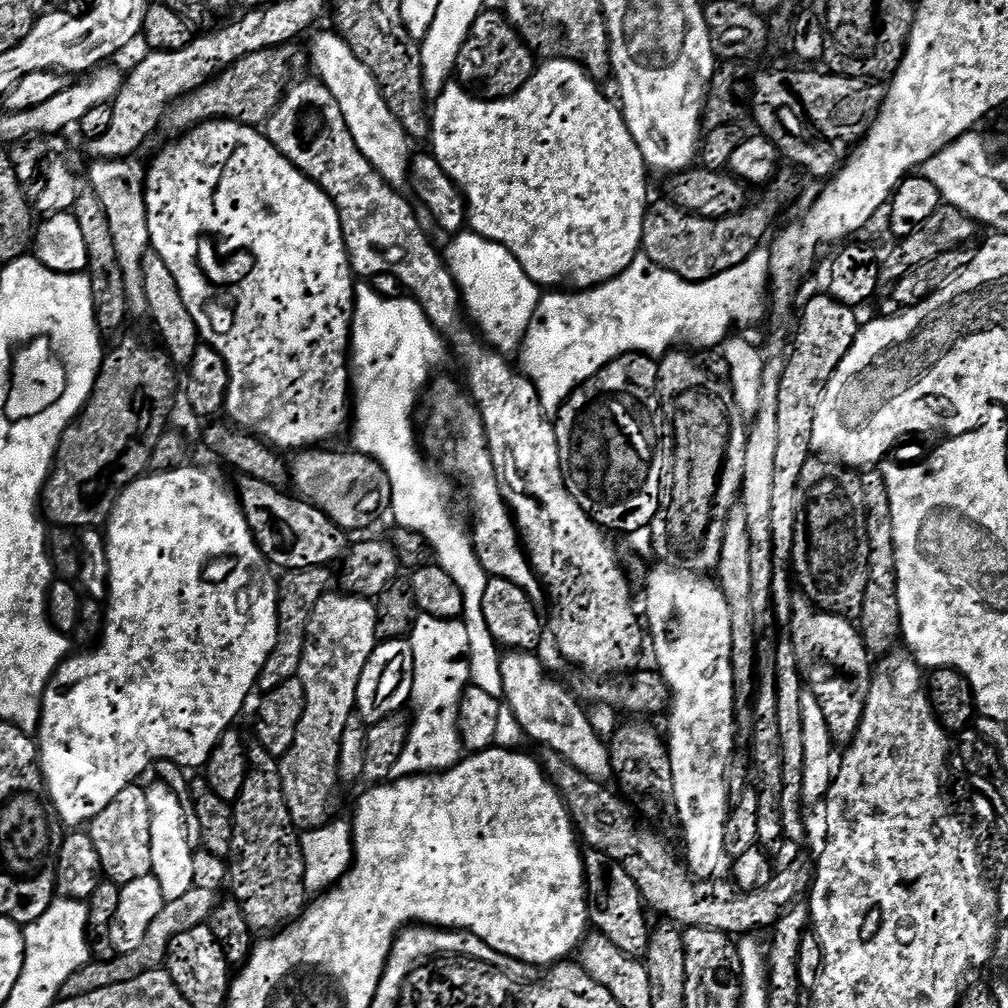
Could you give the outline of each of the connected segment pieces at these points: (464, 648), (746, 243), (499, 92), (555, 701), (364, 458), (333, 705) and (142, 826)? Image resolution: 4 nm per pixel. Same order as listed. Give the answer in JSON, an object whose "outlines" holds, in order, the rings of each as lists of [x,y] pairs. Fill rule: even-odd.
{"outlines":[[[[419,613],[416,617],[416,625],[410,633],[410,643],[412,645],[412,653],[414,654],[414,686],[412,687],[411,703],[416,704],[416,717],[413,715],[410,720],[410,727],[408,729],[408,741],[406,742],[402,754],[401,761],[407,760],[448,760],[444,762],[456,762],[461,759],[462,745],[460,737],[460,702],[464,697],[464,692],[467,691],[472,679],[470,674],[470,666],[468,665],[468,651],[470,650],[470,634],[466,634],[466,626],[463,619],[457,618],[454,620],[439,619],[437,616],[426,615]]],[[[777,171],[770,183],[763,189],[764,197],[760,201],[749,203],[748,207],[743,208],[738,214],[727,216],[726,218],[702,218],[693,212],[686,212],[682,208],[667,199],[661,198],[660,201],[649,203],[648,213],[644,219],[644,229],[642,230],[642,252],[649,256],[654,263],[678,274],[683,280],[709,280],[712,276],[722,274],[750,258],[757,248],[765,243],[764,235],[772,228],[772,223],[776,220],[776,215],[791,202],[796,196],[796,187],[800,180],[795,176],[795,171]]],[[[485,10],[470,26],[470,34],[456,59],[455,79],[473,96],[482,100],[505,100],[532,77],[538,60],[532,57],[528,44],[519,36],[517,25],[503,11]]],[[[509,651],[501,659],[502,686],[504,687],[504,700],[512,707],[512,716],[520,723],[520,728],[536,744],[541,744],[548,752],[557,752],[568,764],[573,764],[579,772],[586,774],[590,778],[604,782],[612,776],[612,759],[608,753],[608,744],[600,741],[600,736],[596,733],[594,725],[588,721],[586,713],[580,709],[580,704],[559,684],[556,680],[551,680],[544,673],[544,668],[540,665],[540,660],[532,652]]],[[[300,450],[295,453],[296,461],[290,464],[290,484],[295,495],[301,500],[313,504],[318,510],[330,517],[334,523],[349,534],[355,534],[359,528],[368,528],[380,516],[380,511],[389,507],[392,491],[388,476],[374,458],[355,450],[348,452],[324,452],[328,450]]],[[[325,594],[314,606],[310,622],[304,629],[304,653],[300,656],[298,679],[306,690],[306,710],[302,722],[298,722],[294,746],[290,746],[288,753],[278,760],[278,791],[286,798],[286,810],[290,810],[290,818],[300,830],[321,828],[330,819],[328,811],[332,808],[332,795],[340,780],[340,743],[344,740],[348,719],[353,719],[356,711],[358,678],[362,678],[362,670],[366,670],[366,662],[370,662],[370,654],[378,643],[375,603],[362,596],[332,595]]],[[[139,783],[130,785],[102,814],[98,814],[87,825],[88,837],[98,850],[101,873],[111,883],[118,885],[134,882],[134,878],[146,878],[152,871],[150,862],[150,808],[146,802],[145,789]]]]}

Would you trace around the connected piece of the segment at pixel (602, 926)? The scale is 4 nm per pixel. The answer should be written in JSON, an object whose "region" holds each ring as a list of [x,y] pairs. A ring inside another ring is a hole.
{"region":[[[588,850],[582,857],[591,927],[606,938],[610,938],[610,942],[614,942],[614,946],[618,946],[618,950],[622,950],[627,956],[639,957],[647,953],[650,923],[648,924],[647,918],[644,917],[646,905],[640,899],[640,891],[634,878],[630,878],[630,874],[626,874],[626,870],[618,866],[618,862],[606,858],[606,854]]]}

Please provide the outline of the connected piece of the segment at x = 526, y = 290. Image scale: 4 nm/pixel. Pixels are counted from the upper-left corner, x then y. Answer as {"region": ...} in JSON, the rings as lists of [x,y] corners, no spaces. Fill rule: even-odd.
{"region":[[[471,230],[461,231],[451,240],[452,245],[446,251],[446,263],[452,271],[452,279],[460,287],[462,304],[471,323],[495,351],[515,353],[524,342],[530,318],[534,318],[534,310],[542,295],[540,285],[528,277],[518,258],[514,258],[506,246],[490,242]]]}

